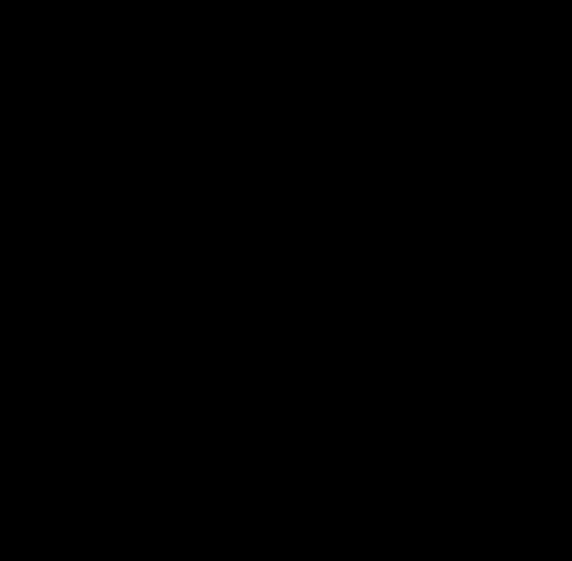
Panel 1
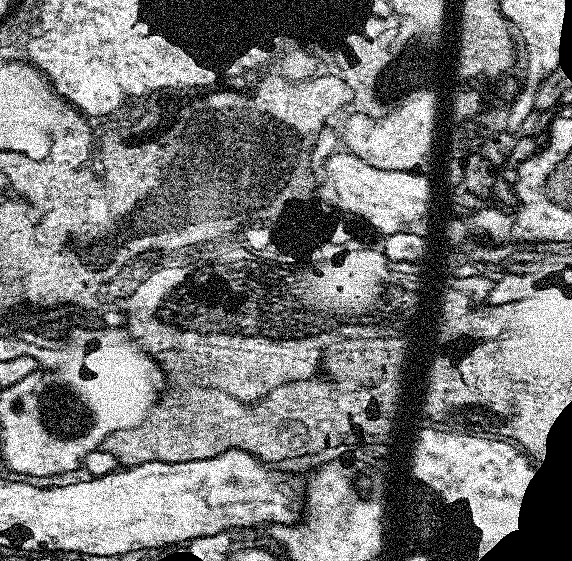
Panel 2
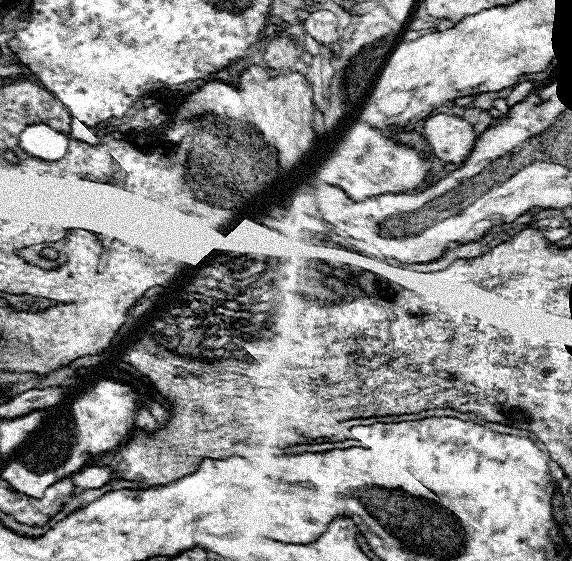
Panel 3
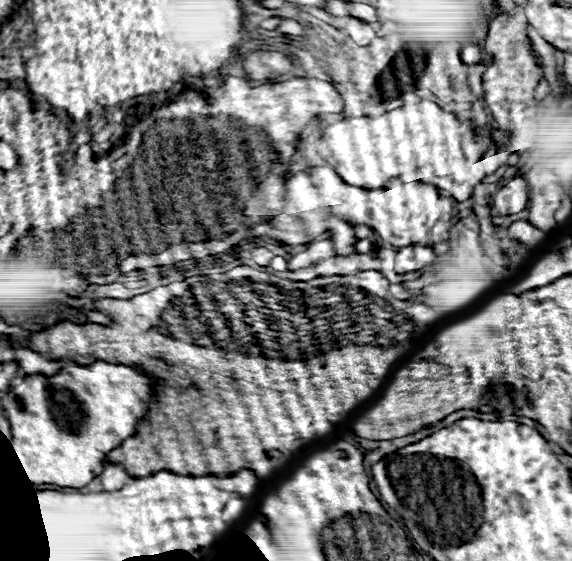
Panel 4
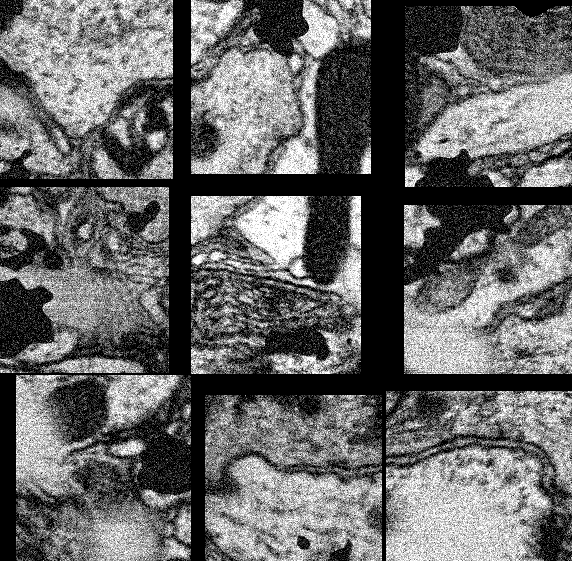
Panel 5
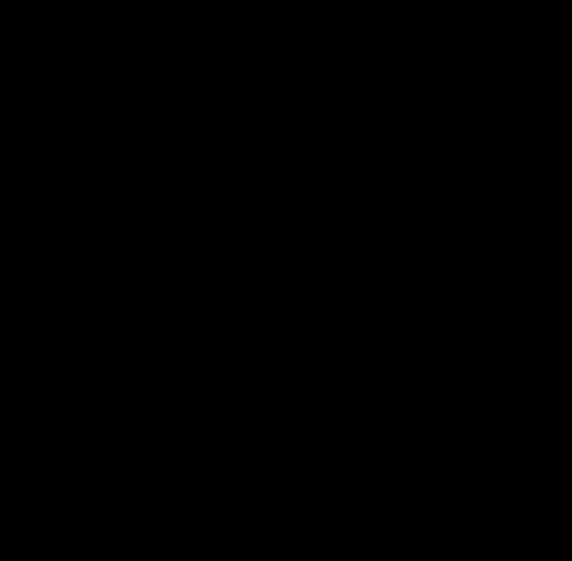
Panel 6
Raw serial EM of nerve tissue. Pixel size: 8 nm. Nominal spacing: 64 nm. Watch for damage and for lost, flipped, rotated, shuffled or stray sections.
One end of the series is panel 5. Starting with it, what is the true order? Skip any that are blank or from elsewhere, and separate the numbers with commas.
5, 3, 2, 4

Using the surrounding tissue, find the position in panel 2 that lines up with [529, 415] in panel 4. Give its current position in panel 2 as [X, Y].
[498, 433]

